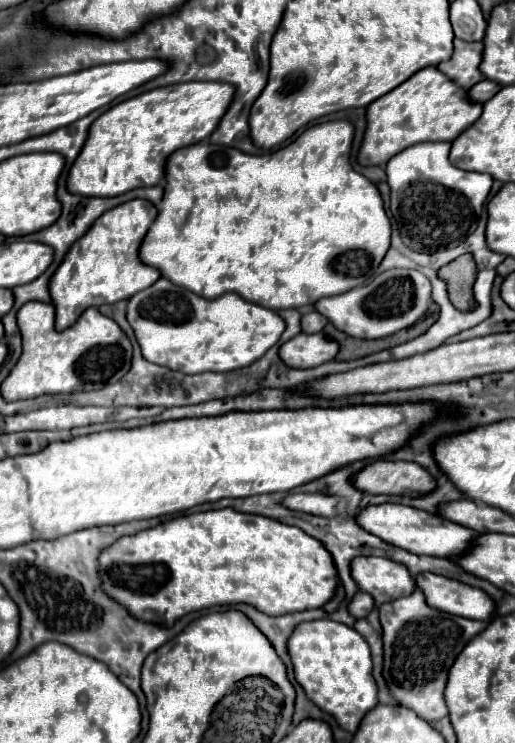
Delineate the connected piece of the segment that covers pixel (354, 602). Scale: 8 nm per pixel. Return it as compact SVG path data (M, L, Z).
M359 590L349 602L349 614L359 620L359 618L365 618L365 614L369 614L369 610L373 610L373 606L375 606L373 598L369 598L369 594Z

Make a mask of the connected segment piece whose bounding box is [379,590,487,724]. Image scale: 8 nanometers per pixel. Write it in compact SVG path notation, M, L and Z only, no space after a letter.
M419 590L413 594L381 604L379 618L383 626L383 678L389 694L405 708L413 710L419 718L433 724L447 716L443 690L447 674L465 644L479 634L487 622L469 620L453 614L439 612L425 604Z

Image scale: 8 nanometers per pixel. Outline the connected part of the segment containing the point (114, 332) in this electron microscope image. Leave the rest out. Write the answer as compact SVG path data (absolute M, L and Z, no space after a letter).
M27 302L17 312L17 326L19 326L21 338L23 338L23 354L21 354L19 362L15 364L15 368L11 370L11 374L1 384L3 400L15 402L15 400L37 398L43 394L69 394L69 392L39 392L39 394L35 392L35 396L33 396L33 390L77 390L77 392L99 390L107 384L119 382L129 372L129 368L131 368L131 342L127 340L123 330L111 318L103 316L97 308L87 308L79 316L79 320L63 332L57 332L53 324L55 324L55 308L51 304Z

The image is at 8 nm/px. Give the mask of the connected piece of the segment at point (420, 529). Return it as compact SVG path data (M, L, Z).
M403 504L367 506L357 514L357 524L365 528L367 532L371 532L373 536L379 536L385 542L391 542L397 548L409 550L413 554L427 554L427 556L439 556L439 558L447 558L451 554L463 554L471 538L477 536L475 530L449 522L447 518L441 518L439 514L431 514L431 512L417 510Z

